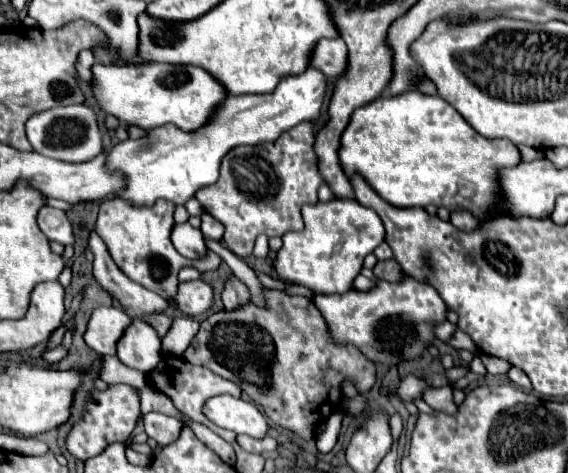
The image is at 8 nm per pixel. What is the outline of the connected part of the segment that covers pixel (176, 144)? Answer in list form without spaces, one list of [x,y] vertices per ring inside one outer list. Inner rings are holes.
[[[307,68],[301,74],[283,76],[271,94],[227,96],[215,110],[213,120],[195,132],[183,132],[167,124],[165,128],[149,130],[145,138],[119,142],[107,154],[107,164],[127,176],[127,188],[117,196],[145,206],[159,198],[171,200],[173,204],[185,204],[199,188],[213,184],[219,178],[219,162],[231,148],[271,142],[305,120],[317,120],[325,92],[325,74],[317,68]]]

